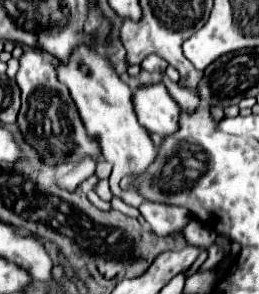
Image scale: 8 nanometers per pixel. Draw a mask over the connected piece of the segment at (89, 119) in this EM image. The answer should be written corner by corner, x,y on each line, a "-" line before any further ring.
78,47
78,51
70,57
70,63
62,63
62,67
58,69
58,79
70,89
70,95
78,107
80,119
88,135
98,141
102,157
114,165
110,175
112,193
120,197
124,203
132,207
140,207
146,201
146,197
138,191
136,185
122,189
120,181
124,177
136,179
142,173
146,173
146,169
158,157
158,151
150,139
150,133
138,123
130,87
116,75
106,55
100,55
98,51
90,51
88,47

